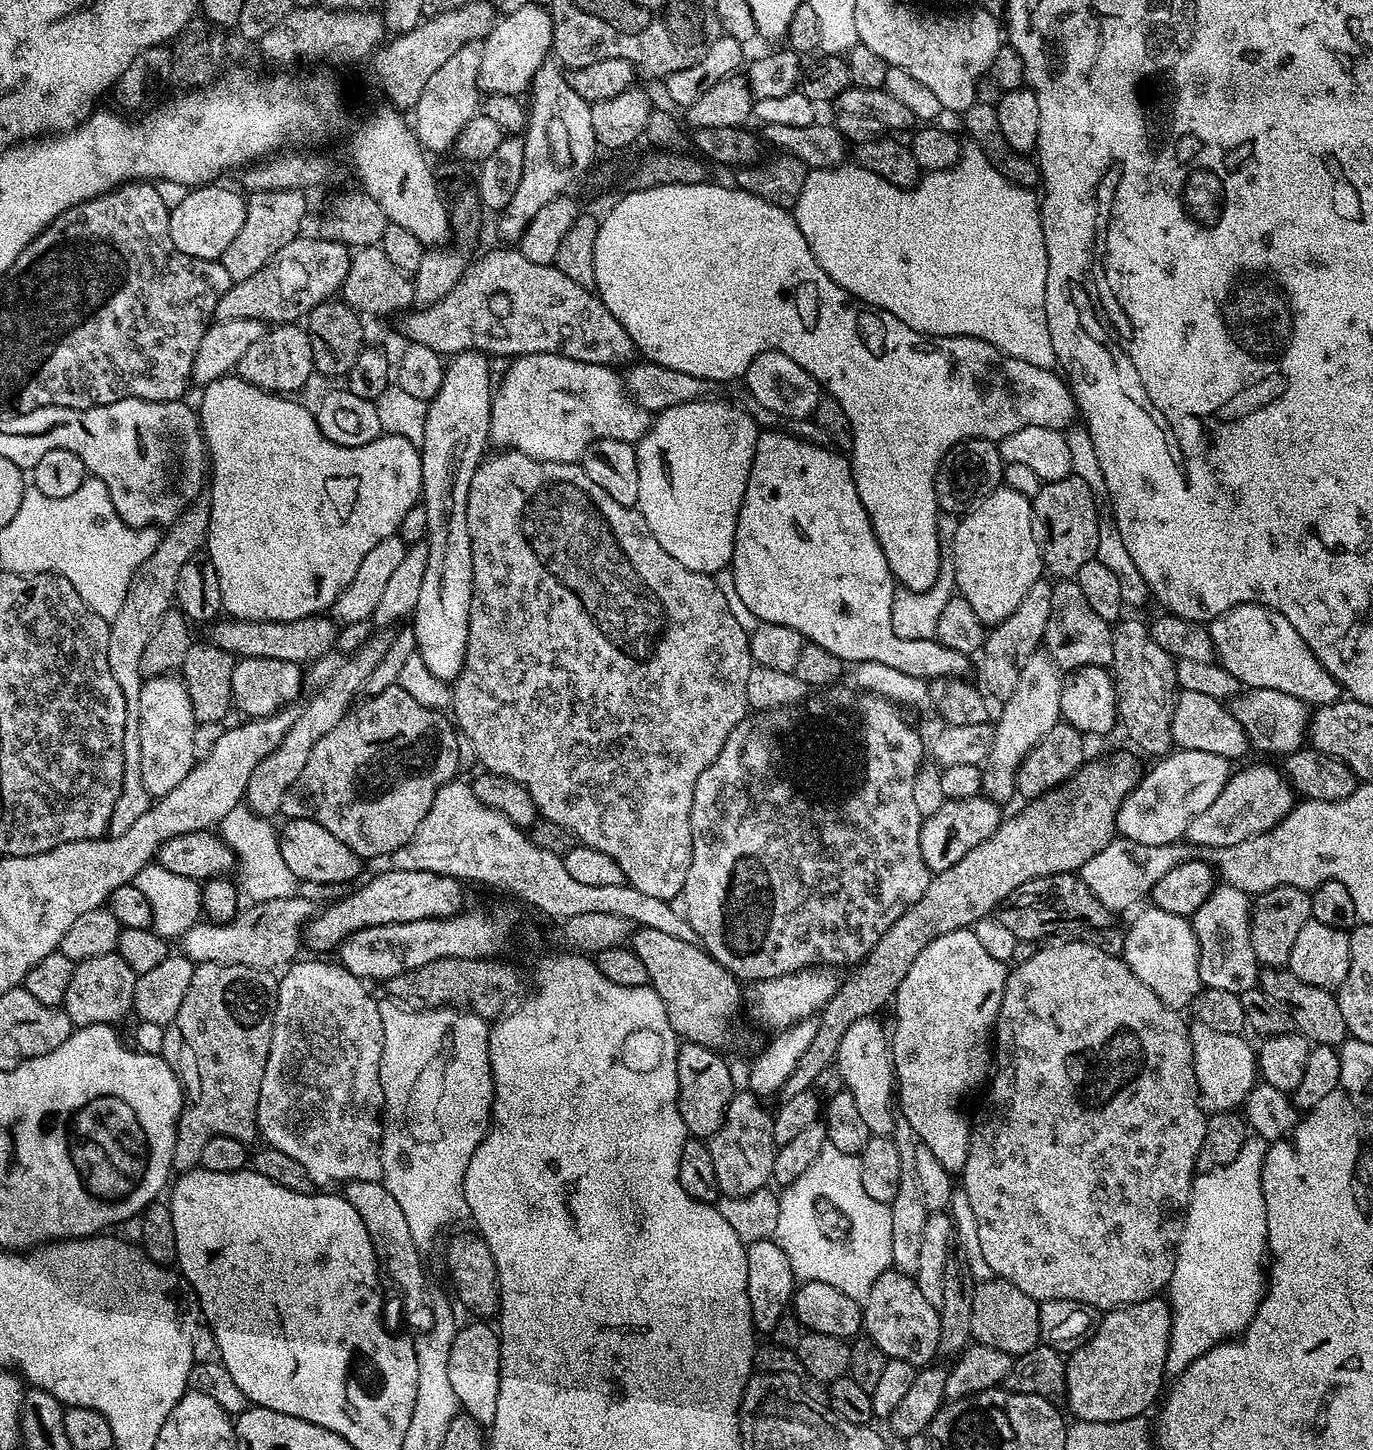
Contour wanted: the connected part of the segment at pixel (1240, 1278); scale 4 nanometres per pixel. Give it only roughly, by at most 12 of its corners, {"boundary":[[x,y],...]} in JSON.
{"boundary":[[1266,1144],[1192,1181],[1166,1299],[1175,1378],[1266,1291]]}

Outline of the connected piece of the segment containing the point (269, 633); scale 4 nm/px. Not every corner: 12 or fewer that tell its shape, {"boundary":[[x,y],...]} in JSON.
{"boundary":[[331,615],[224,618],[211,643],[234,657],[308,666],[335,649]]}

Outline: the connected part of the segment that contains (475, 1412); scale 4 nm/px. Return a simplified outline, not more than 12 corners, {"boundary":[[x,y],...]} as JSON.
{"boundary":[[474,1320],[451,1343],[450,1386],[483,1428],[497,1413],[497,1331]]}

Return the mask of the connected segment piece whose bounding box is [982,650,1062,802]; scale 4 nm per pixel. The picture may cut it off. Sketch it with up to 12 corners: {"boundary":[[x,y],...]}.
{"boundary":[[1043,651],[994,720],[982,763],[993,802],[1025,754],[1061,723],[1062,676]]}

